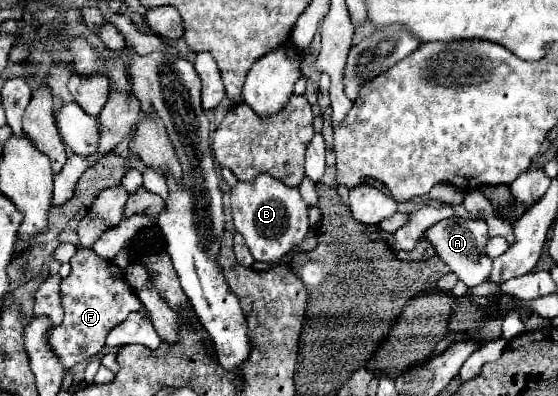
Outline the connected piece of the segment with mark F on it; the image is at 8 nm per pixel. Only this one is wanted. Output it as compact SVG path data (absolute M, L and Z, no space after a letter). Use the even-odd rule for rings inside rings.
M77 246L75 256L69 260L71 274L67 278L61 278L61 304L65 318L61 326L57 326L49 336L51 350L65 368L71 368L99 354L105 346L107 334L117 324L125 322L131 312L139 312L143 318L149 318L149 312L137 298L133 286L125 280L125 268L133 262L133 258L135 250L129 246L123 248L113 260L99 258L91 248Z

